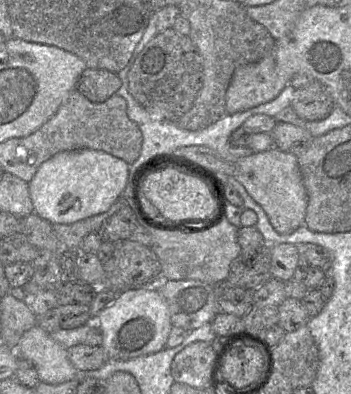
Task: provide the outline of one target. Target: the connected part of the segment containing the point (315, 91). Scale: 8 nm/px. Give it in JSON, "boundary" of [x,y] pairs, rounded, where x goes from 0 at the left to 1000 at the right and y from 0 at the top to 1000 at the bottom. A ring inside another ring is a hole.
{"boundary":[[[909,206],[840,226],[829,272],[846,294],[872,307],[915,307],[937,297],[954,261],[929,221]]]}

